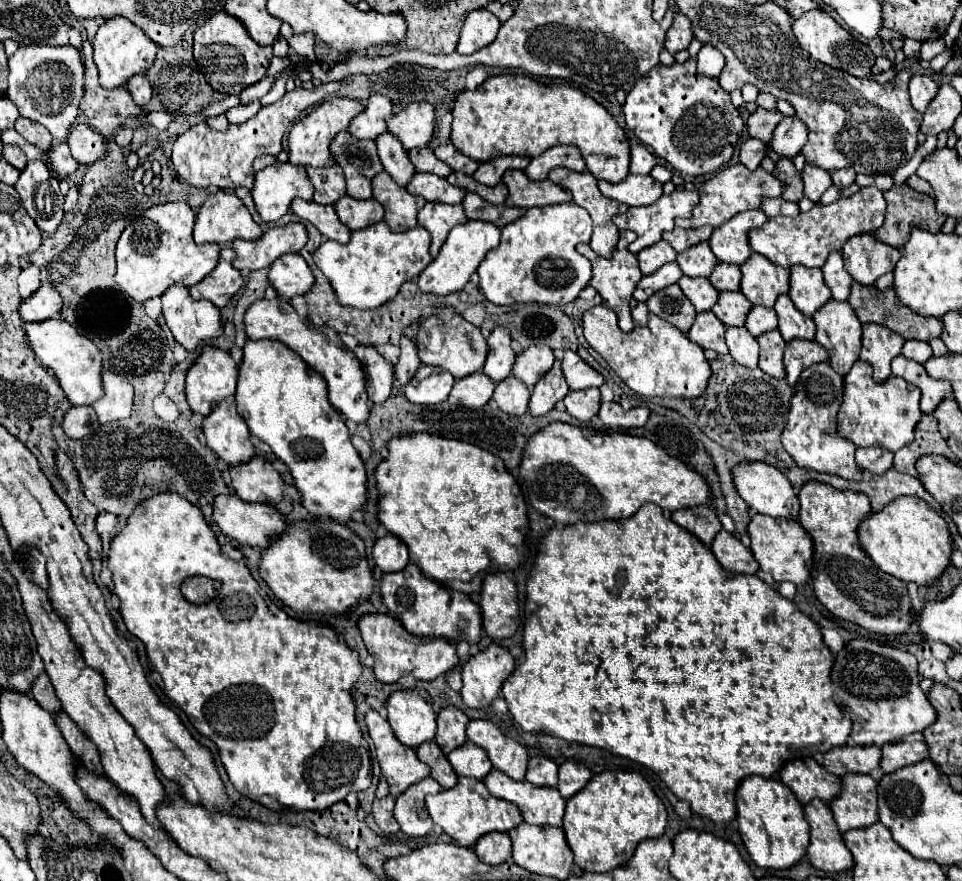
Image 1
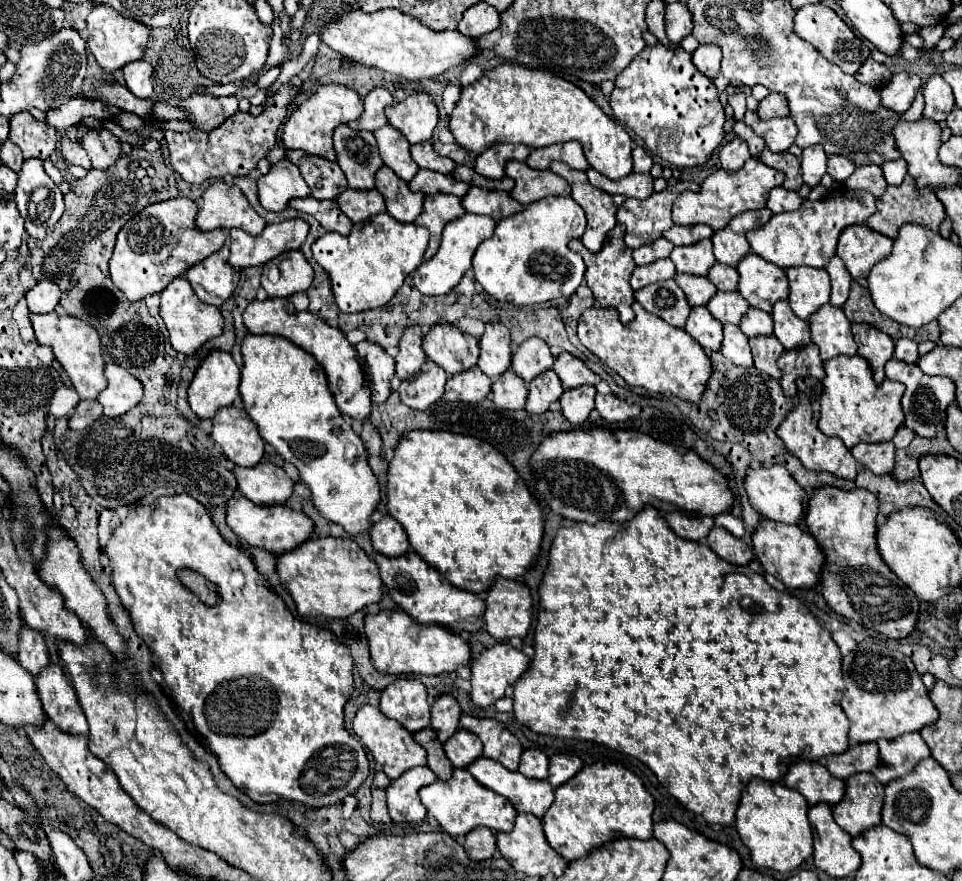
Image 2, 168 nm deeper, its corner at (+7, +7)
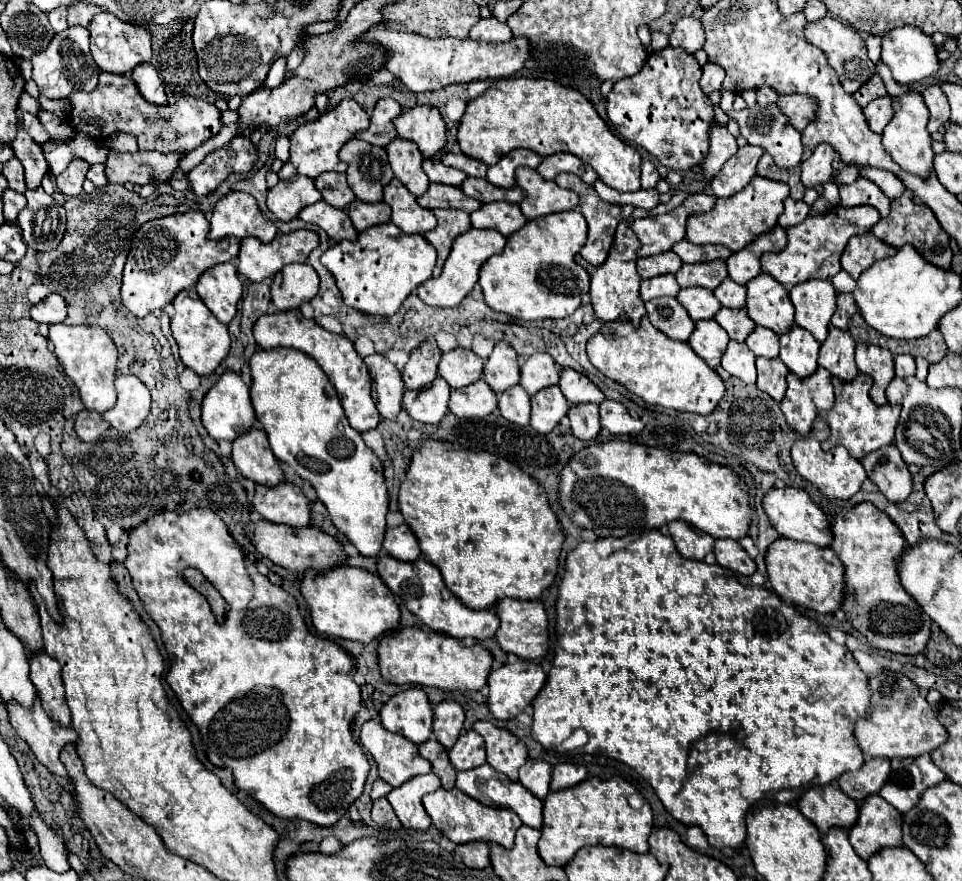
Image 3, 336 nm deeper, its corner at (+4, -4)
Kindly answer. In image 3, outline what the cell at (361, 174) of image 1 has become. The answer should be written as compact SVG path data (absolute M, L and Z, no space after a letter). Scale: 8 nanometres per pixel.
M352 137L342 145L340 159L348 165L346 177L356 197L366 203L382 201L382 189L394 177L386 151Z

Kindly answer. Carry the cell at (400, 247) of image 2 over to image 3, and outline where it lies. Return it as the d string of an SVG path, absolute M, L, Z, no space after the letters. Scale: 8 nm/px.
M390 221L386 225L374 225L362 231L354 243L334 243L322 253L320 261L334 275L348 307L366 315L390 317L422 281L432 277L436 251L422 235L408 235Z

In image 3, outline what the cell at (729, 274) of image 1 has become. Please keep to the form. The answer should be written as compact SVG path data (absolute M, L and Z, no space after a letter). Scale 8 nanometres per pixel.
M728 277L722 281L722 285L714 291L718 301L730 309L742 309L746 303L746 287L730 281Z

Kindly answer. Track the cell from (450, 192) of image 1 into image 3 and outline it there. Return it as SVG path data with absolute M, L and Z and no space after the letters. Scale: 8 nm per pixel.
M430 183L426 195L418 197L418 205L422 205L424 209L462 209L462 211L476 211L482 203L478 199L472 199L468 195L464 195L464 191L460 187L452 187L452 185L438 185L438 183Z

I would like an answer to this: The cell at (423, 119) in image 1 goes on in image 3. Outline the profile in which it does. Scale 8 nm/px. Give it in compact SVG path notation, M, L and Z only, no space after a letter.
M416 105L394 119L398 137L414 141L424 157L434 157L446 145L446 123L430 105Z

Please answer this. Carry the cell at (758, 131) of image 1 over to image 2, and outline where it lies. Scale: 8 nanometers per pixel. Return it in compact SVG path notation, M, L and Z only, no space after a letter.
M769 94L767 98L763 98L759 102L757 114L761 120L771 120L775 116L789 116L789 108L787 108L787 100L783 100L783 94Z

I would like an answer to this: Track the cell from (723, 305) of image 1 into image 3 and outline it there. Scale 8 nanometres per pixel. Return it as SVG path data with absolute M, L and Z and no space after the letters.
M722 307L714 315L714 321L726 329L730 339L736 339L736 341L744 341L746 335L750 335L756 327L756 323L748 317L748 313L744 309L734 309L732 311L728 307Z

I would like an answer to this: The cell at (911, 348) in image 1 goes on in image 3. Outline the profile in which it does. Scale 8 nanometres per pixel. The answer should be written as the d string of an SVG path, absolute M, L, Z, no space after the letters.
M898 355L894 363L896 363L896 377L910 377L916 373L916 363L912 355Z

